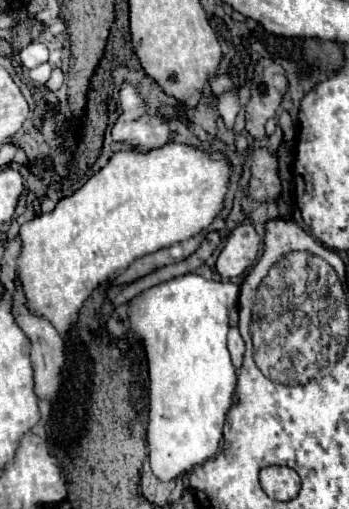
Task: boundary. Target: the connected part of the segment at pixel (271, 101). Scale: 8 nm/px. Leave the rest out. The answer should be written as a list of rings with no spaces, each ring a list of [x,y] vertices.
[[[261,60],[255,66],[251,100],[245,110],[245,126],[253,138],[261,140],[265,136],[265,122],[275,116],[285,88],[287,80],[283,68],[277,66],[273,60]]]

